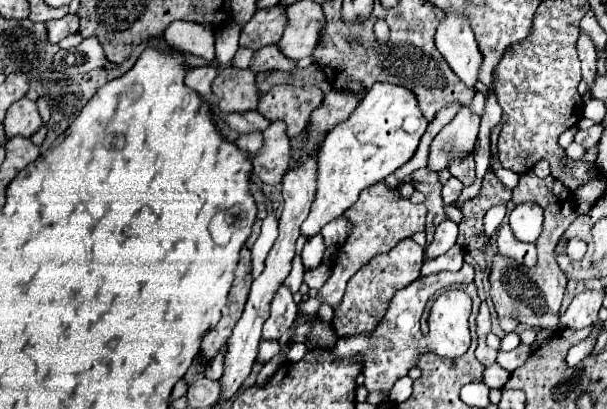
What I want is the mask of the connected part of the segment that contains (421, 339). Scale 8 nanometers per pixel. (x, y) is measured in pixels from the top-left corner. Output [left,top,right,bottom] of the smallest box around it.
[331,263,475,393]

